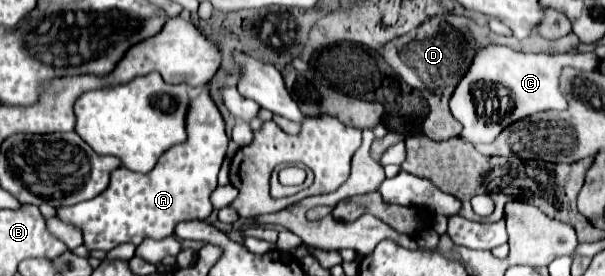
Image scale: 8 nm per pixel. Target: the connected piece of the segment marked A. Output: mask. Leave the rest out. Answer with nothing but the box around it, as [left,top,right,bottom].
[57,87,229,251]

